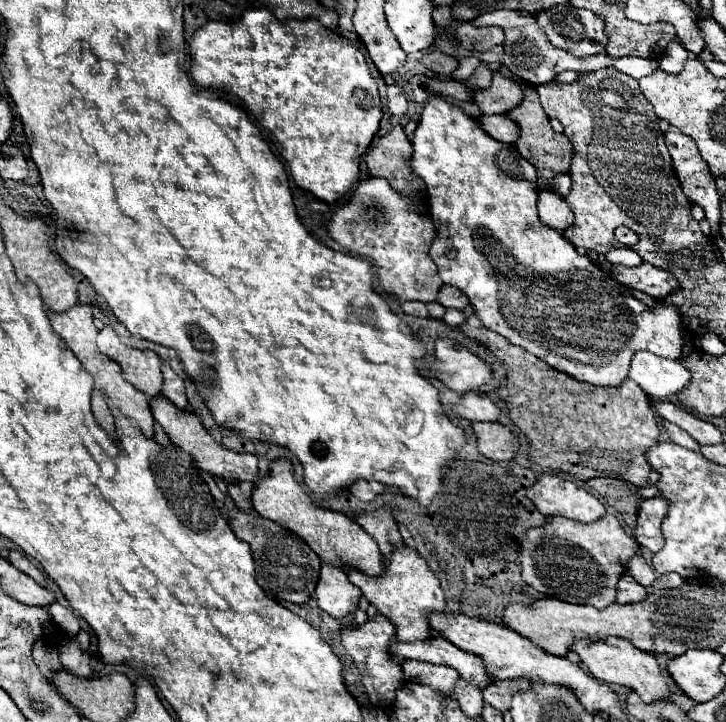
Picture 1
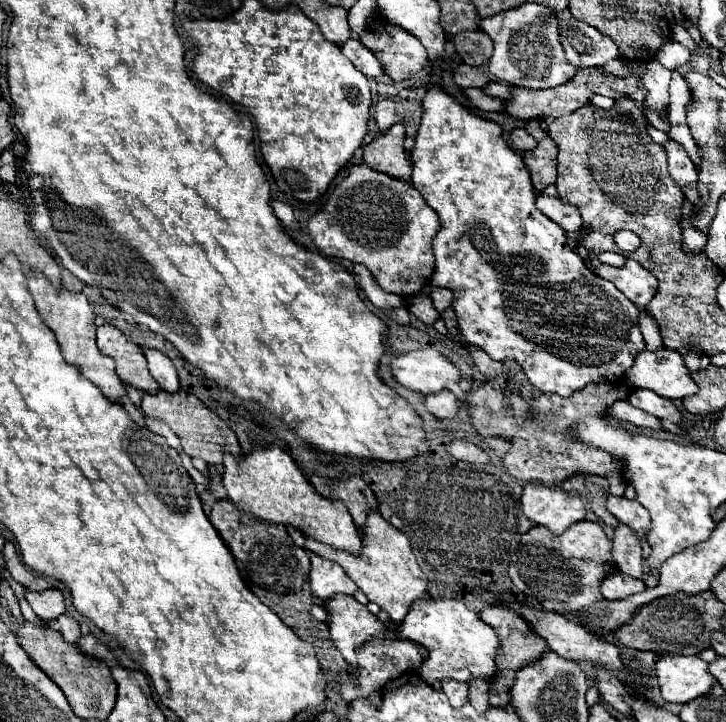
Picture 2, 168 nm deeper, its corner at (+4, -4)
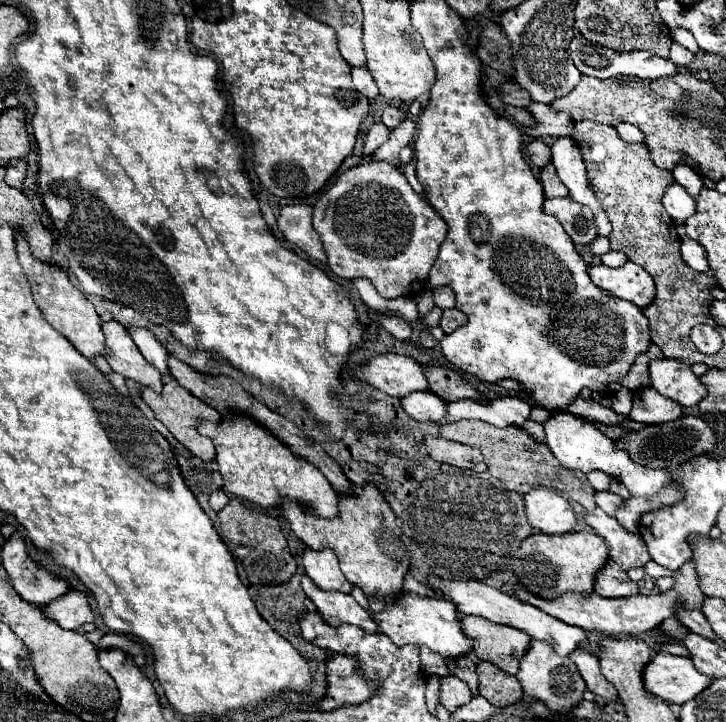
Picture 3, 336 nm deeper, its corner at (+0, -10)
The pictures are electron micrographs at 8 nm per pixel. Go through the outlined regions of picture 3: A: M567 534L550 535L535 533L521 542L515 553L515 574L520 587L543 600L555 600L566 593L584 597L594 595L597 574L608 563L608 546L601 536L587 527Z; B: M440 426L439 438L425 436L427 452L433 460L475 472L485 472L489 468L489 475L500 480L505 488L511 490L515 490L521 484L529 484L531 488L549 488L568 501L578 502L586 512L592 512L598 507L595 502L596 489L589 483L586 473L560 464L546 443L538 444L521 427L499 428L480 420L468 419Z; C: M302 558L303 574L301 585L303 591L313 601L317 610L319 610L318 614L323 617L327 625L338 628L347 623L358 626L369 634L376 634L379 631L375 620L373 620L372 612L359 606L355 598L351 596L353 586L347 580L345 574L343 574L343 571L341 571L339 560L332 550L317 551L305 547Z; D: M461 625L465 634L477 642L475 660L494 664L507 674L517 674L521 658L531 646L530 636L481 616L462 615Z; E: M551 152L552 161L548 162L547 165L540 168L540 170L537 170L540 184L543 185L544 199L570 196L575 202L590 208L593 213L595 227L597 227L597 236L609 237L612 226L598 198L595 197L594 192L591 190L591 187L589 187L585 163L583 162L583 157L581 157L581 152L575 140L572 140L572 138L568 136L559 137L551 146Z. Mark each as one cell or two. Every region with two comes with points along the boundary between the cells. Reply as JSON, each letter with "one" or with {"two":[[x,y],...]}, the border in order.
{"A":"one","B":{"two":[[440,437],[476,447],[481,452],[487,467]]},"C":{"two":[[303,574],[320,589],[350,594]]},"D":"one","E":{"two":[[552,161],[556,175],[567,189],[568,195]]}}

